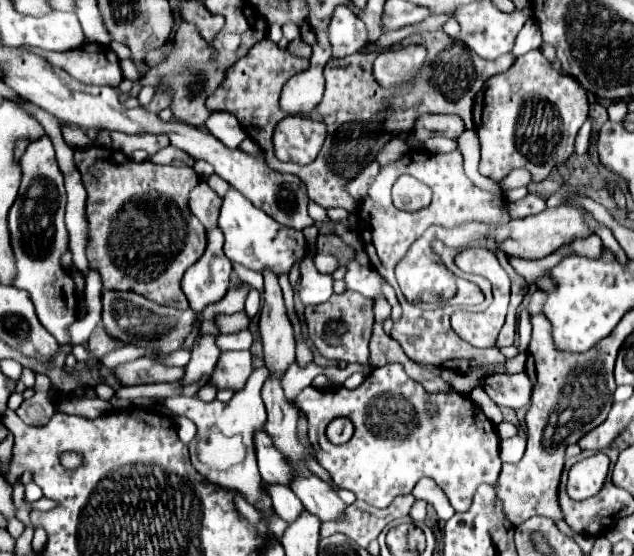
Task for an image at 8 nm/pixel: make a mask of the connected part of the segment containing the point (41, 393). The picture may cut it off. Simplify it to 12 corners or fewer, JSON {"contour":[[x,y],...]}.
{"contour":[[35,373],[35,395],[17,409],[23,423],[43,427],[55,409],[49,403],[51,381]]}

